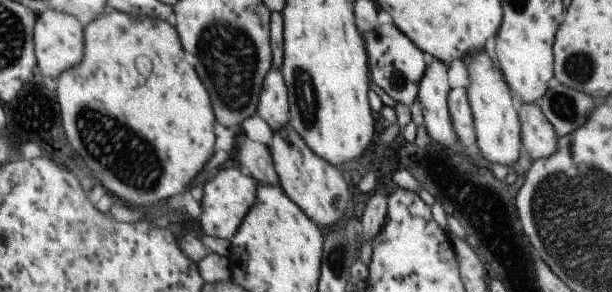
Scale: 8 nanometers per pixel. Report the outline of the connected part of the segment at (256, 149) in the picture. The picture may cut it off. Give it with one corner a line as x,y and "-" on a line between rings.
241,134
238,136
235,156
239,158
242,170
258,182
280,185
270,148

